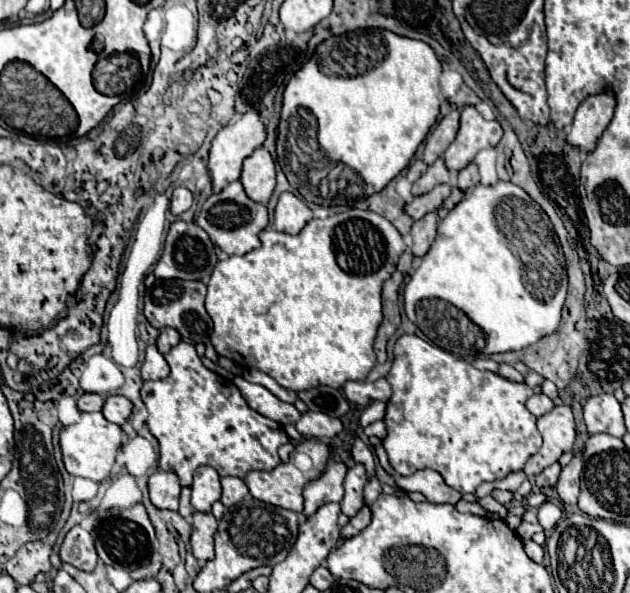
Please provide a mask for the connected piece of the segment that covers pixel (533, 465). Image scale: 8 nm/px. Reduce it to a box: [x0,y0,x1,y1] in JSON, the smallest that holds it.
[524,405,576,479]

